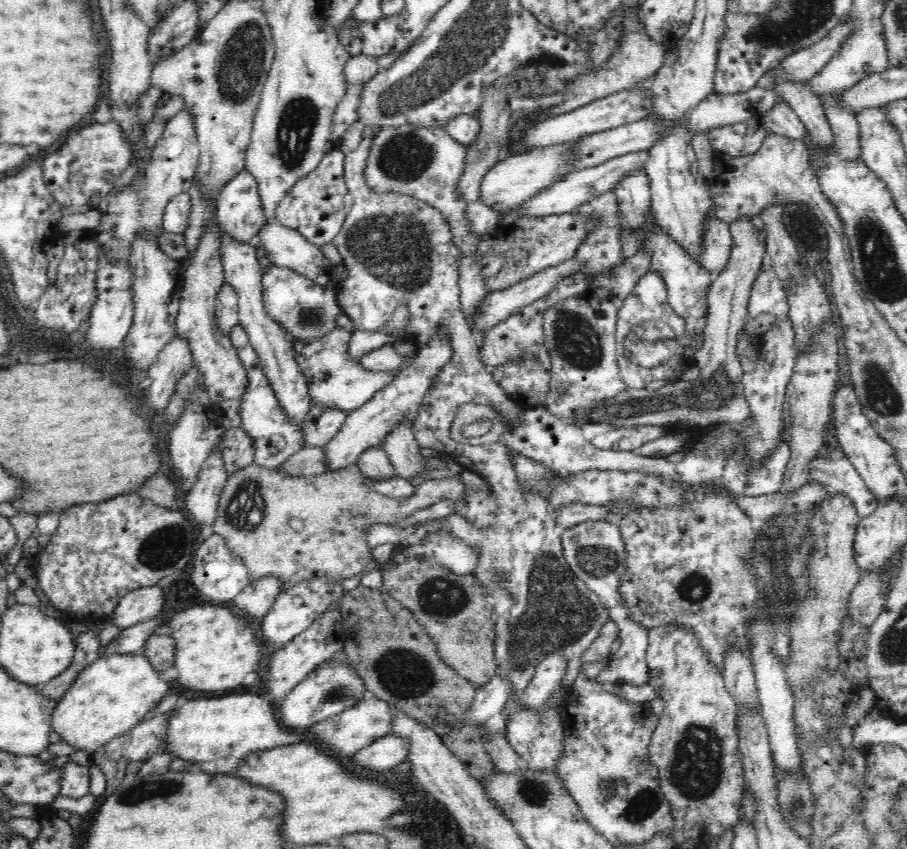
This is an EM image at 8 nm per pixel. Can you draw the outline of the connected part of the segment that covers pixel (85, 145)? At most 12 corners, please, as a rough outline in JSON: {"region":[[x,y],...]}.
{"region":[[120,123],[70,130],[43,160],[61,214],[84,214],[133,160]]}

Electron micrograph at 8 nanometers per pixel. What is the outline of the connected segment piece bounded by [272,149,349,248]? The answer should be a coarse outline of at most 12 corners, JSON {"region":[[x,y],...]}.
{"region":[[332,150],[299,178],[272,222],[330,244],[349,205],[344,158]]}

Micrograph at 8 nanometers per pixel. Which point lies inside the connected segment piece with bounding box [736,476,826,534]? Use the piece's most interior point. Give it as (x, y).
(760, 509)

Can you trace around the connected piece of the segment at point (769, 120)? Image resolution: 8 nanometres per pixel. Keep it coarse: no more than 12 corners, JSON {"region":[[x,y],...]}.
{"region":[[788,103],[760,118],[774,134],[804,142],[806,126]]}

